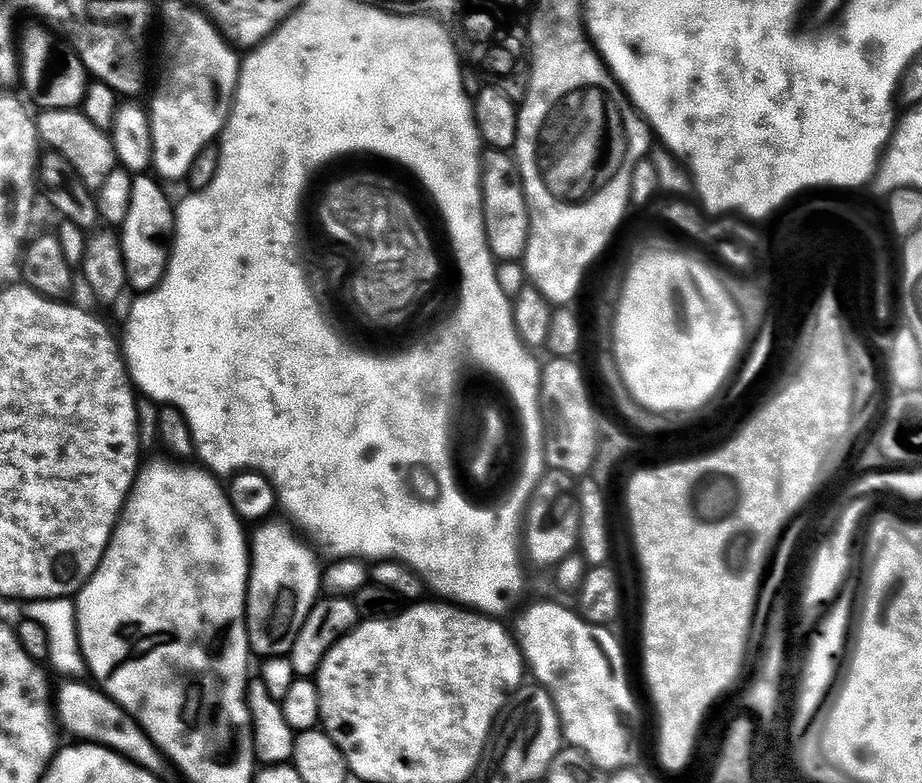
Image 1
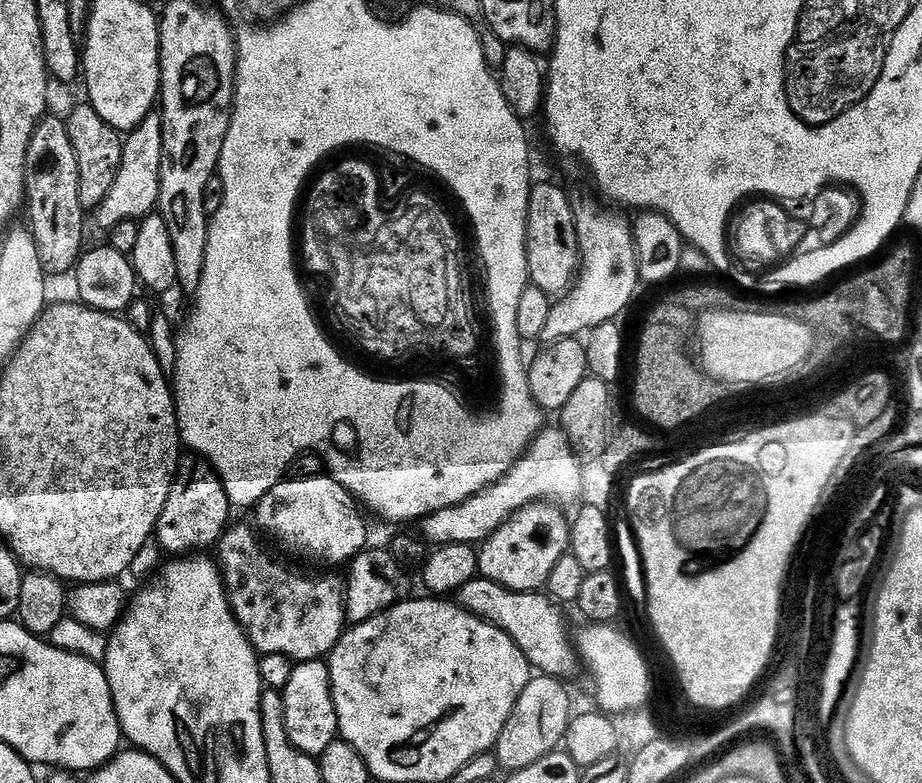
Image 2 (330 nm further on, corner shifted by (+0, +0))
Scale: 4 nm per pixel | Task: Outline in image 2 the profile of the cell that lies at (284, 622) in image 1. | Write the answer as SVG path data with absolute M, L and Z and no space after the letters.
M327 474L314 478L286 478L277 483L256 504L257 525L265 532L270 532L290 547L304 552L316 552L317 556L332 564L347 563L367 547L368 532L366 524L358 510L359 503L351 492Z

